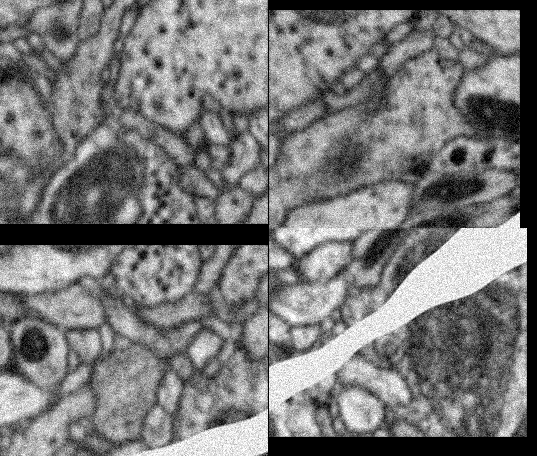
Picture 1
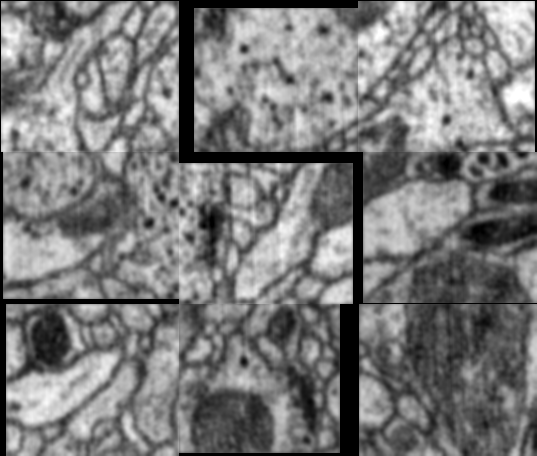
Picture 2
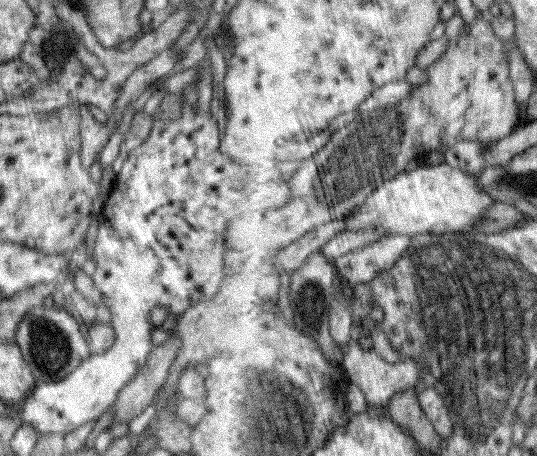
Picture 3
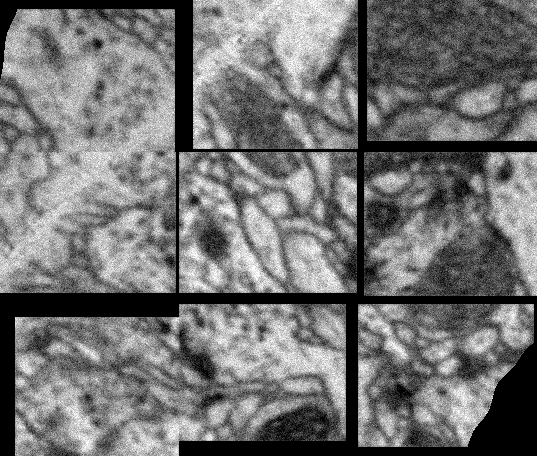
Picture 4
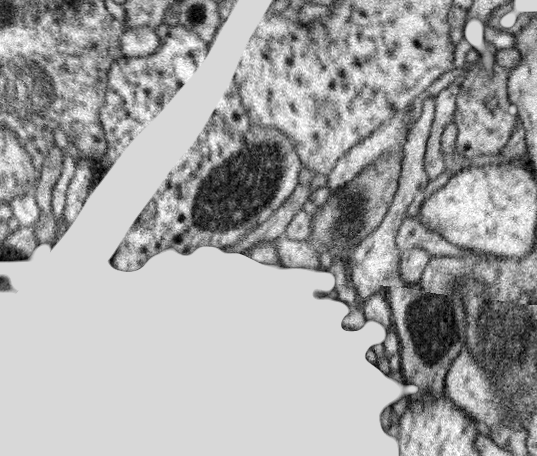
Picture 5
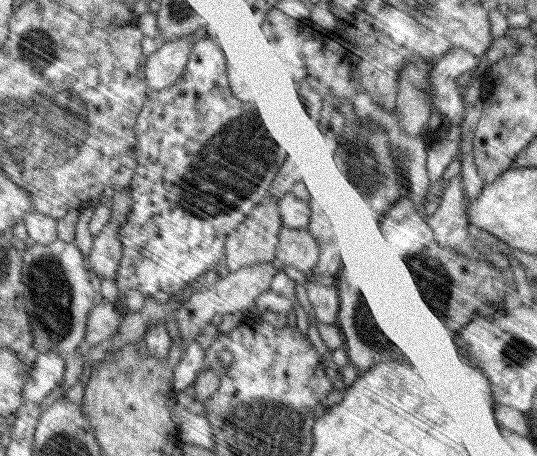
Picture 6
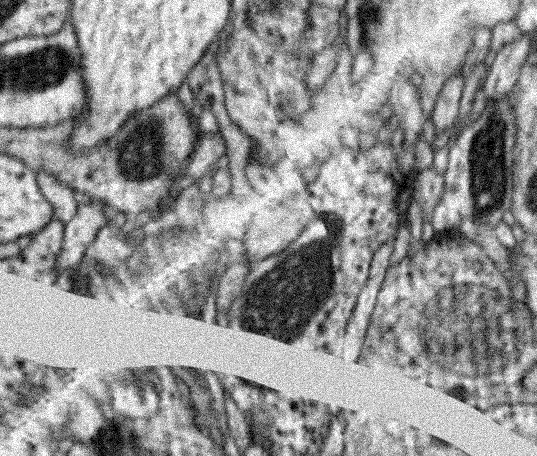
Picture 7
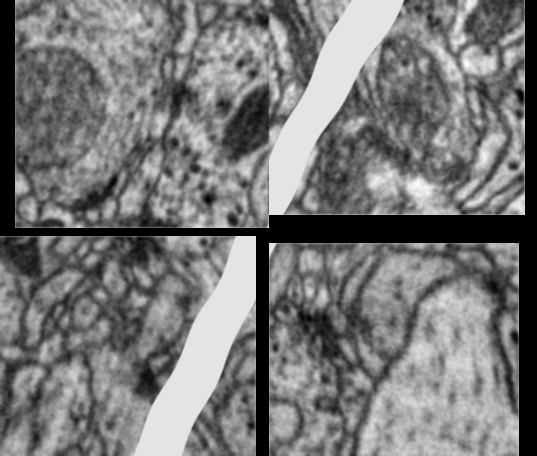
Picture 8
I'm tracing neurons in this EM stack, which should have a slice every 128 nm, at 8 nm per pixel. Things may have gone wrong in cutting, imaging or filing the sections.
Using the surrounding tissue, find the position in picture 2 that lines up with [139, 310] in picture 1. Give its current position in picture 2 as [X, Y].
[160, 316]

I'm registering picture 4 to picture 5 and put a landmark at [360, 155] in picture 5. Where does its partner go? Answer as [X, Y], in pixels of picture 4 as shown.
[214, 100]

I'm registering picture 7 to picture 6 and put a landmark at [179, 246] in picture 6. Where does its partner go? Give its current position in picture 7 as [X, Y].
[366, 184]

